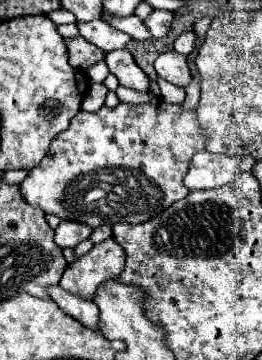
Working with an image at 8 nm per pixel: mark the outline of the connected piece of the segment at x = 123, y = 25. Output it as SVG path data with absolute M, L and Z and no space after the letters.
M128 16L128 18L122 18L122 20L112 20L110 24L114 28L118 28L118 30L130 34L136 40L150 40L150 30L146 28L144 20L140 20L138 16Z

